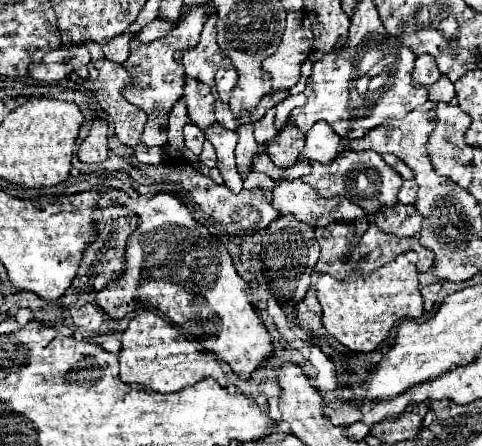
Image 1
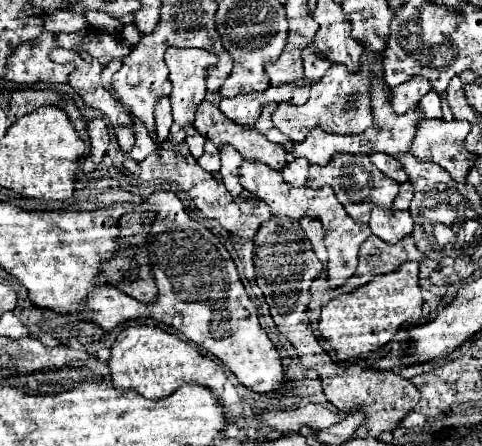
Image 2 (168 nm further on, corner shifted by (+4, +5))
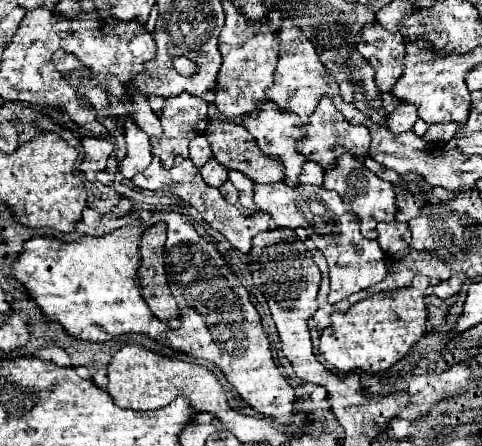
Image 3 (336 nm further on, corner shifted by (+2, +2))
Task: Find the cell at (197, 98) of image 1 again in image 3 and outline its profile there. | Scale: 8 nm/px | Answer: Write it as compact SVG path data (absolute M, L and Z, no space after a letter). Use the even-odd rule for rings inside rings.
M212 120L212 122L208 122L208 128L206 128L204 136L212 146L214 158L224 168L238 170L238 172L246 174L250 180L254 180L258 184L274 184L274 182L282 182L284 180L284 166L280 162L272 160L272 158L260 156L260 148L256 148L256 142L252 140L252 136L248 134L248 130L242 124Z

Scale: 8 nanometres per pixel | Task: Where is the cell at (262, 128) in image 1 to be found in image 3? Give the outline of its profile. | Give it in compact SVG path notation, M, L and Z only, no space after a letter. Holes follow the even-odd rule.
M260 102L256 106L256 112L258 112L258 116L244 116L242 118L244 128L254 136L254 140L264 156L280 160L284 164L284 170L286 170L284 184L298 186L298 176L300 176L300 170L304 164L304 158L296 152L296 142L304 138L302 120L292 112L280 112L274 104L268 104L268 102Z

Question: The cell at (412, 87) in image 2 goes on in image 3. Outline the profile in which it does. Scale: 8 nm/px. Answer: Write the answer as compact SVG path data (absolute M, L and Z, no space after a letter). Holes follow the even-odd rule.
M398 104L398 108L388 114L386 128L388 128L394 136L398 136L398 134L402 134L402 132L412 130L412 126L414 126L416 120L418 120L416 108L412 108L412 104Z

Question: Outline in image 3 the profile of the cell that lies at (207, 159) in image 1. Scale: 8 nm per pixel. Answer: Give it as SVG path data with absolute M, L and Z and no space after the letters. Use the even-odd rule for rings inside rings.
M210 160L204 168L200 168L200 174L206 184L216 186L216 188L228 180L228 170L220 168L220 164L216 164L216 160Z

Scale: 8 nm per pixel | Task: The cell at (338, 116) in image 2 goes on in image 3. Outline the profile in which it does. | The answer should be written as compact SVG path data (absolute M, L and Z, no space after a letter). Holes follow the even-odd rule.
M324 96L316 108L316 112L312 114L310 124L306 126L306 138L300 140L298 146L298 154L306 156L306 160L312 160L316 164L320 164L324 170L330 170L336 166L336 160L342 154L352 154L352 156L366 156L368 148L370 148L370 132L364 126L352 126L344 120L342 114L338 114L338 110L334 108L332 100L328 96Z

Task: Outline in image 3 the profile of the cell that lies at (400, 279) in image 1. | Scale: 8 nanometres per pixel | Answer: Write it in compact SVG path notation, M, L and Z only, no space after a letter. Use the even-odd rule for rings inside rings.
M417 275L406 290L374 293L374 296L354 304L346 314L334 312L330 326L320 334L320 354L328 366L344 374L354 370L378 374L402 360L426 334L427 306L424 298L429 285L426 276Z

